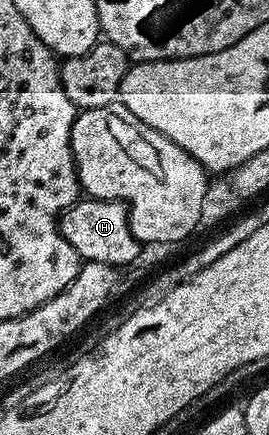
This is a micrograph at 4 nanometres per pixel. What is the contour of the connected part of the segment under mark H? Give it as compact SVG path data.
M78 199L72 208L65 209L59 223L67 242L75 246L85 262L97 260L100 264L122 266L131 263L143 251L129 225L129 209L120 200Z

